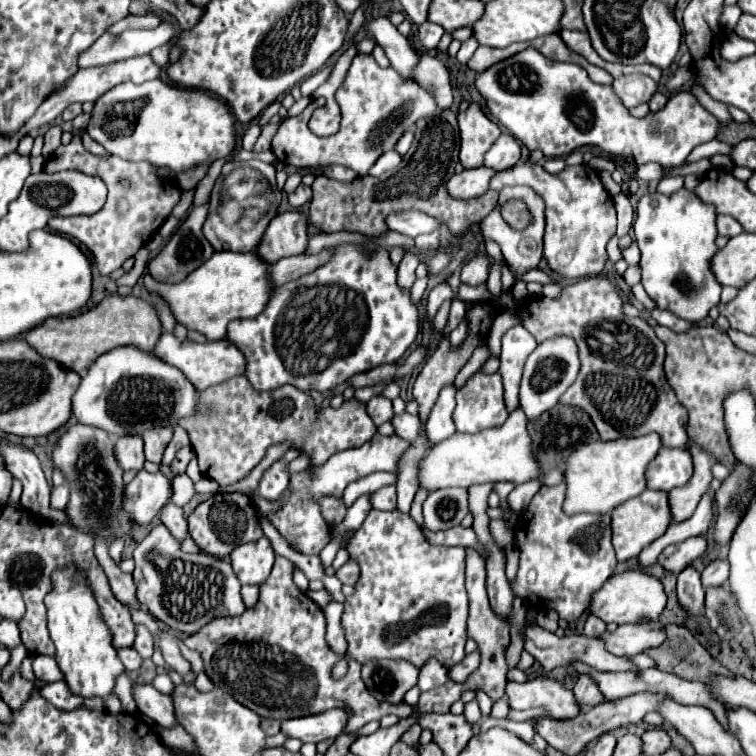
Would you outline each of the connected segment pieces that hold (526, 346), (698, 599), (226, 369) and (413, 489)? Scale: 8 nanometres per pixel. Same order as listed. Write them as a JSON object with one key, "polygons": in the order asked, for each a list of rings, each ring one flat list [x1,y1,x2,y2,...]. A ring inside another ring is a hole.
{"polygons":[[[514,326,502,336,502,354,500,354,500,376,504,384,504,402,508,412,518,408,518,388,520,372,524,370,524,360,536,348,536,340,522,328]],[[690,566,678,574,678,604,690,616,700,616,704,610,704,588,700,584,700,574]],[[164,332,160,342,154,348,154,354,158,358,162,358,164,362,180,368,198,390,204,390,204,388,208,388,212,384,220,384,224,380,240,376,244,372,244,368,246,368,244,352,240,352,240,348,236,348,236,344,232,344,228,338,224,338,224,340,208,340,204,344,198,344,198,342,192,342,188,338,180,342,174,334]],[[416,440,412,442,412,448,402,456,400,460,400,468,398,468,398,510,400,512,410,512,412,500,418,492,418,484,416,484,416,464,420,462,420,456,424,456,428,448,424,446,424,440]]]}

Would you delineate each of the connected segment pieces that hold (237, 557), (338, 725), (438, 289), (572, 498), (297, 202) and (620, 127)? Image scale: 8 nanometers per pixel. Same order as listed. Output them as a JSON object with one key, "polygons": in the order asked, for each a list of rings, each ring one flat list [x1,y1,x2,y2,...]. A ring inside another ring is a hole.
{"polygons":[[[262,536,256,542,242,544,230,554,230,564,242,584,262,584,274,564,274,550,270,540]],[[330,708,328,712,286,720,282,722,282,732,290,738,318,744,344,734,344,724,348,724,348,712,342,708]],[[442,282,430,291,427,303,432,310,438,310,440,308,438,305,442,305,444,300,448,300,448,298,452,298,452,288,446,282]],[[654,432,648,436,636,438,620,438,610,442,588,442,580,446,566,464,566,500,564,512,578,514,578,512,612,512,618,504,638,496,646,490,646,476,644,470,654,460,656,452,660,450,660,436]],[[300,184,292,194,288,194,288,202,292,208,300,208,312,200,312,190,304,184]],[[526,48,478,72,474,86,498,124,528,150,540,150,546,158,566,158,576,148,590,146,628,166,658,162,664,168,678,168,698,144,710,142,722,128,722,122,704,110,692,92,676,92,662,110,634,118,612,86,596,84,584,68,554,62,536,48]]]}

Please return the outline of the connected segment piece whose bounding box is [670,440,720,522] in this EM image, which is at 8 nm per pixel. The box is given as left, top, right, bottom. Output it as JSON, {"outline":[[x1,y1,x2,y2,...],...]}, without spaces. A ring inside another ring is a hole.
{"outline":[[690,440,688,448,690,448,690,452,694,456,694,462,696,462,694,464,694,476,682,488,674,488,670,492,670,508,672,508,674,522,684,522,684,520,688,520,694,514,702,494,706,494,706,490,710,488,710,482,714,480,712,466,720,464,700,444]]}

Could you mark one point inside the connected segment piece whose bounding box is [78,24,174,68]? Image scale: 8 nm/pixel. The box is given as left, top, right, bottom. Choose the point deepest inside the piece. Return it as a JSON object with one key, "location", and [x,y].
{"location":[108,49]}

